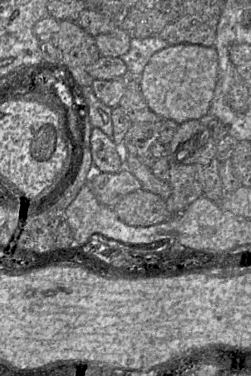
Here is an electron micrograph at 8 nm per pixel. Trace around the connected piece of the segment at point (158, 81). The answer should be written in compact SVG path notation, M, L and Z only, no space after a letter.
M181 43L169 45L154 53L137 79L149 108L162 119L170 119L182 124L192 119L199 120L209 112L218 79L218 70L218 54L214 46Z

